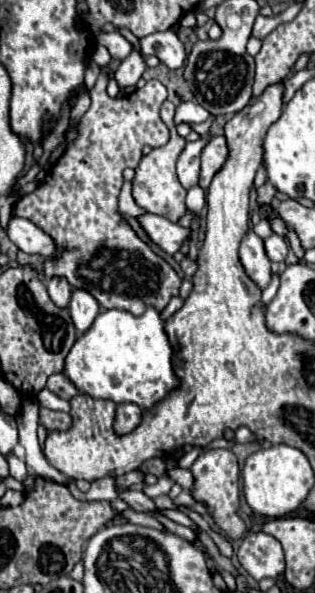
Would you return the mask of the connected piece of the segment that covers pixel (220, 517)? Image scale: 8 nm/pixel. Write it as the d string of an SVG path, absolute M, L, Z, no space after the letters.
M215 448L215 450L207 450L201 452L199 458L195 460L195 464L191 466L191 474L195 478L195 486L193 486L193 496L199 502L207 502L217 526L221 530L225 530L229 534L229 538L243 538L245 532L245 524L243 520L235 514L239 508L240 487L239 487L239 464L237 456L231 450L225 448Z

